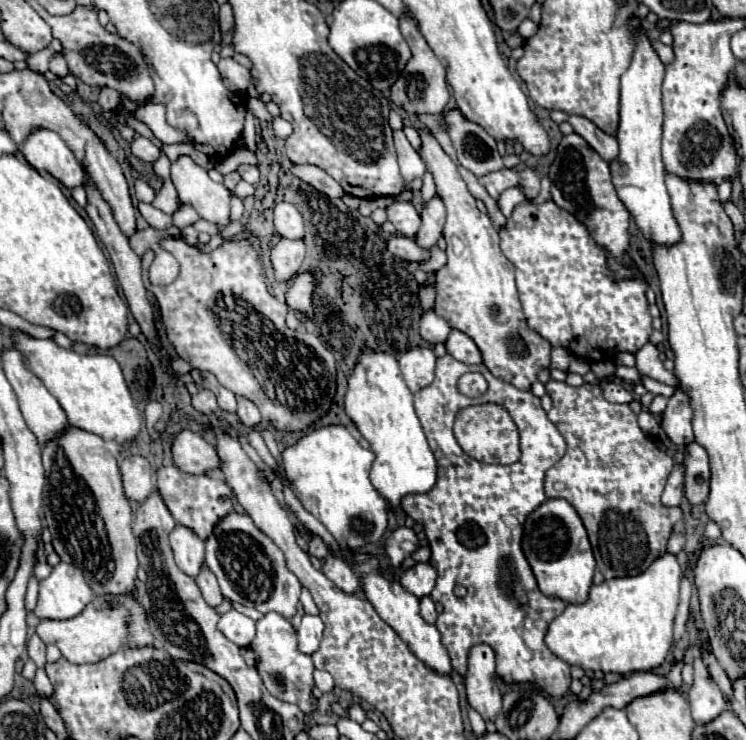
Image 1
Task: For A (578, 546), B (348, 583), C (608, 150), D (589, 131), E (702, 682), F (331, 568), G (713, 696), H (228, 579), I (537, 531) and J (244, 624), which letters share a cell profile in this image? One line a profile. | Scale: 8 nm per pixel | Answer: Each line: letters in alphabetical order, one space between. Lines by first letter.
A I
B F
C D
E G
H
J

